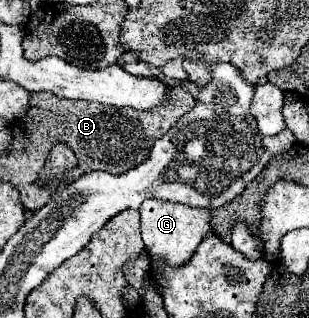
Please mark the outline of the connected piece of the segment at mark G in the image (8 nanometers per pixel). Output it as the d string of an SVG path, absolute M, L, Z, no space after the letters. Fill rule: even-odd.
M146 199L140 207L142 217L142 239L146 249L152 253L152 257L166 259L170 265L182 265L190 259L194 249L200 245L204 235L212 231L210 227L210 211L208 209L192 209L180 203L160 201L160 199Z

